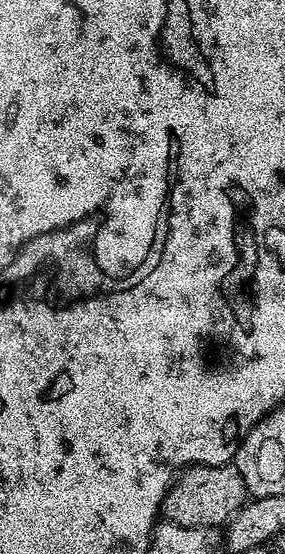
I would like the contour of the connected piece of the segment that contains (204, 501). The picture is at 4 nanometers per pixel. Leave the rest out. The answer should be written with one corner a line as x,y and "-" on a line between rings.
236,463
219,466
195,464
184,469
169,487
163,505
163,516
168,523
184,528
214,530
213,528
220,529
228,524
246,503
247,489

